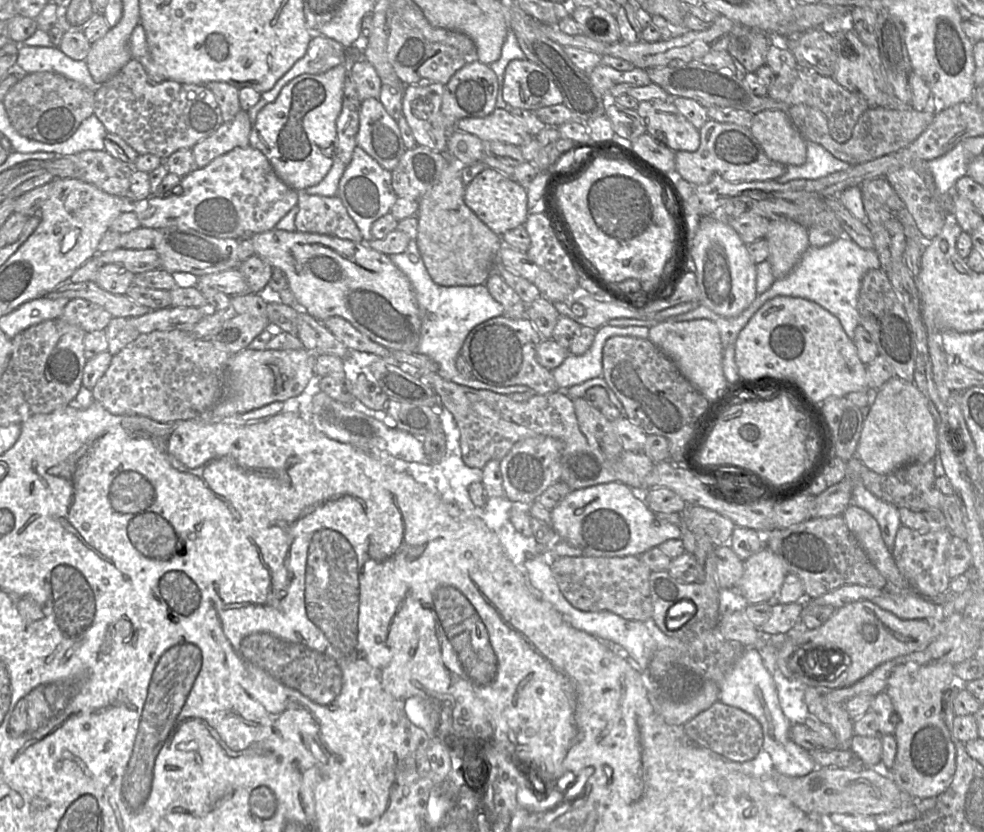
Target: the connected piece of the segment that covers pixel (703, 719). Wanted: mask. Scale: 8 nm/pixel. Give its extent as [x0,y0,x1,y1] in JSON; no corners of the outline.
[681,702,763,762]

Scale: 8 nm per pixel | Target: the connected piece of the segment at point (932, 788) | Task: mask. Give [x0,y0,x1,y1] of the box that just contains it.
[885,663,958,799]

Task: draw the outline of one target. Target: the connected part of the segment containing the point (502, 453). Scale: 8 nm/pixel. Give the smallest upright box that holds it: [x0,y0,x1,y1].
[419,372,654,492]

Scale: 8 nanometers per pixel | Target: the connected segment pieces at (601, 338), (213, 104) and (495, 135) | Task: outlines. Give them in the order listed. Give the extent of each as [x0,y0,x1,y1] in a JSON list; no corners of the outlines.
[[552,325,649,389],[94,58,224,160],[455,108,531,146]]

